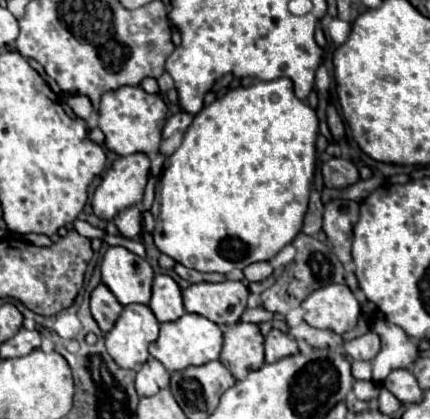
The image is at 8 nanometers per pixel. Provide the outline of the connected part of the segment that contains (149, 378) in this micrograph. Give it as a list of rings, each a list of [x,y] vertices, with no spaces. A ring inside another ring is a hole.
[[[149,357],[149,361],[145,361],[145,365],[137,371],[135,377],[135,389],[139,393],[139,397],[149,397],[155,395],[157,391],[169,387],[169,373],[167,369],[153,357]]]

